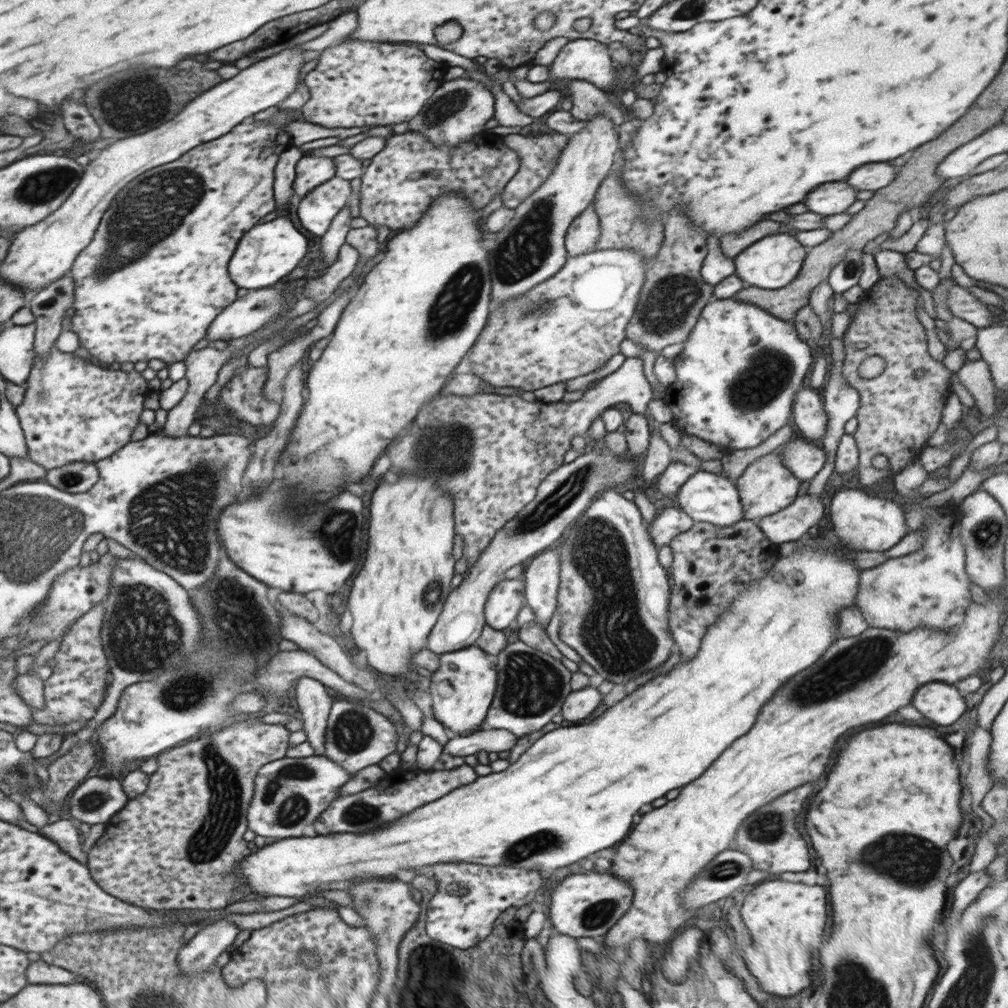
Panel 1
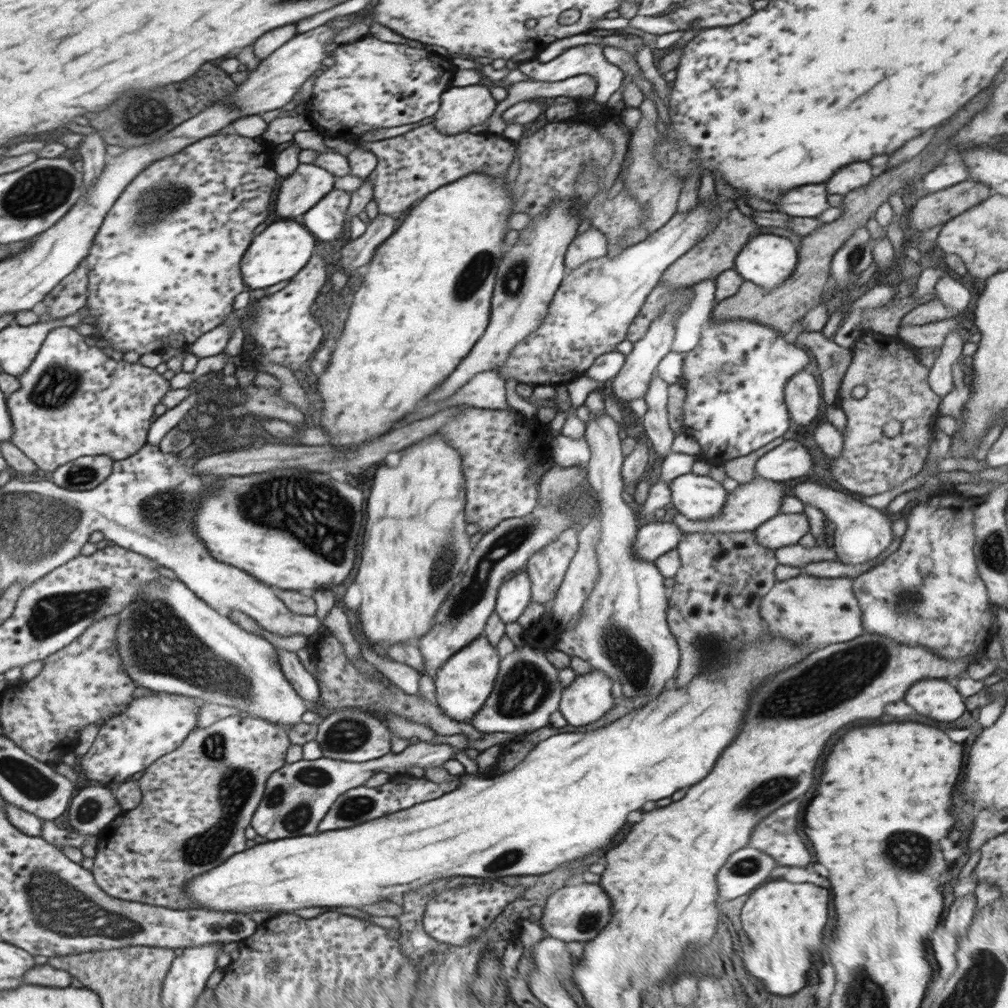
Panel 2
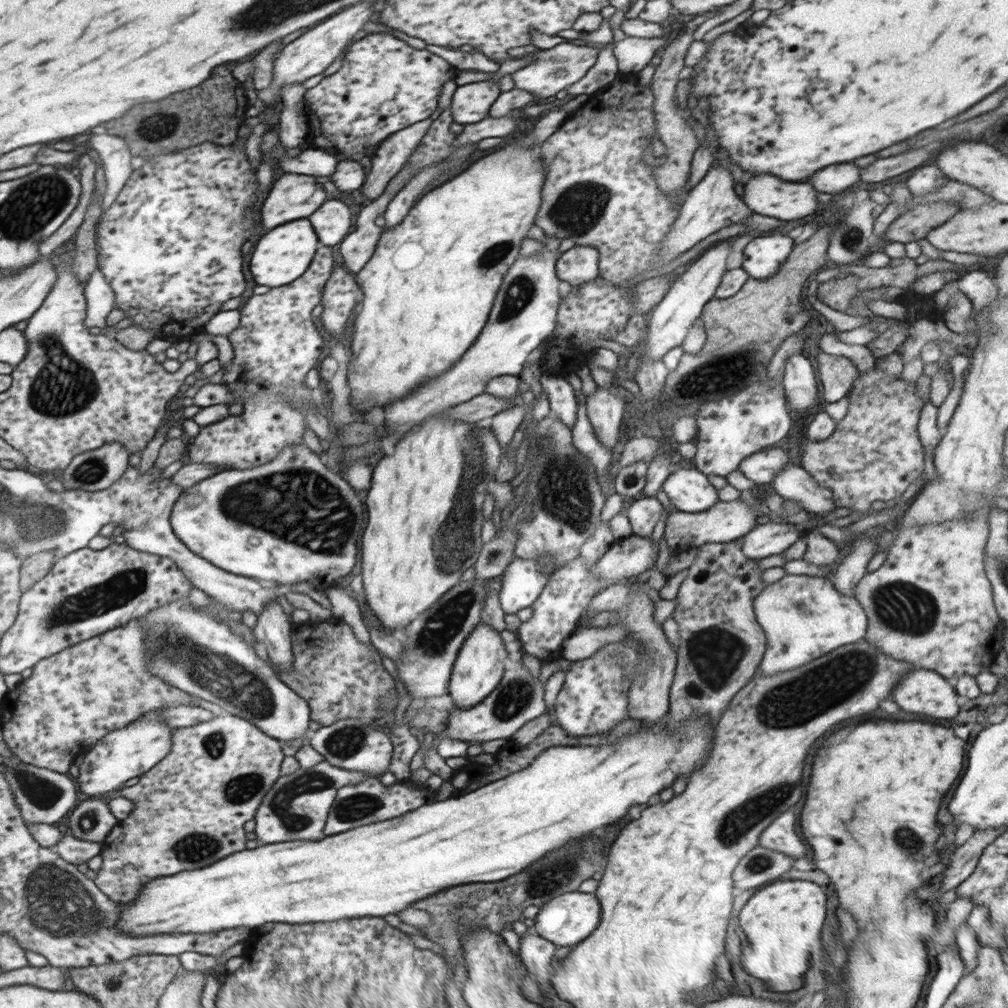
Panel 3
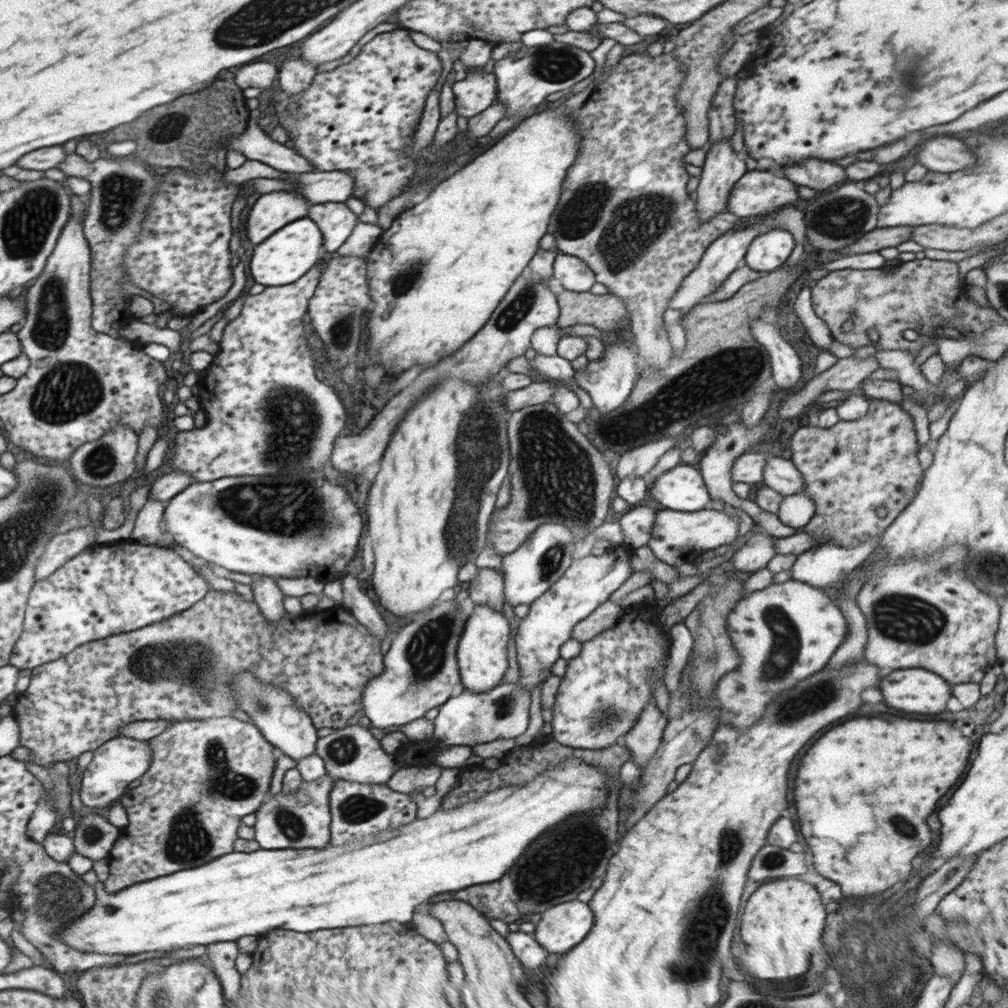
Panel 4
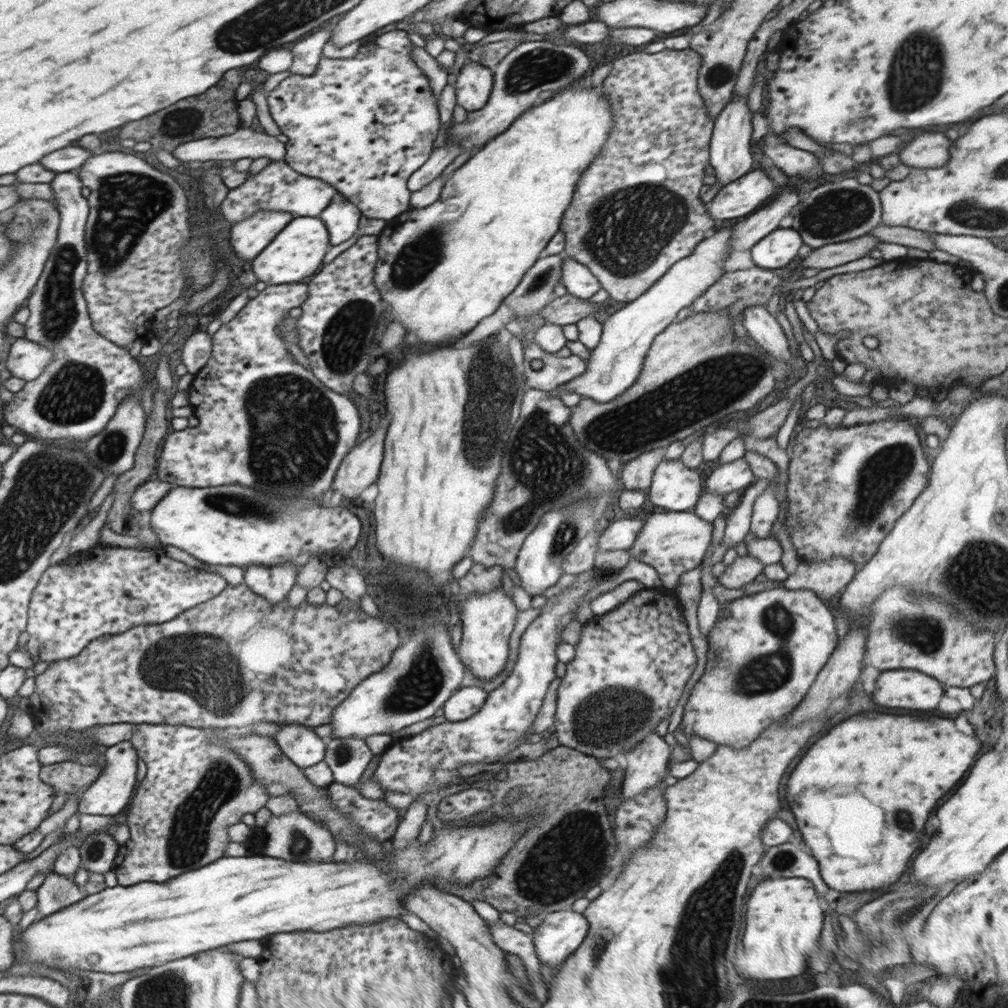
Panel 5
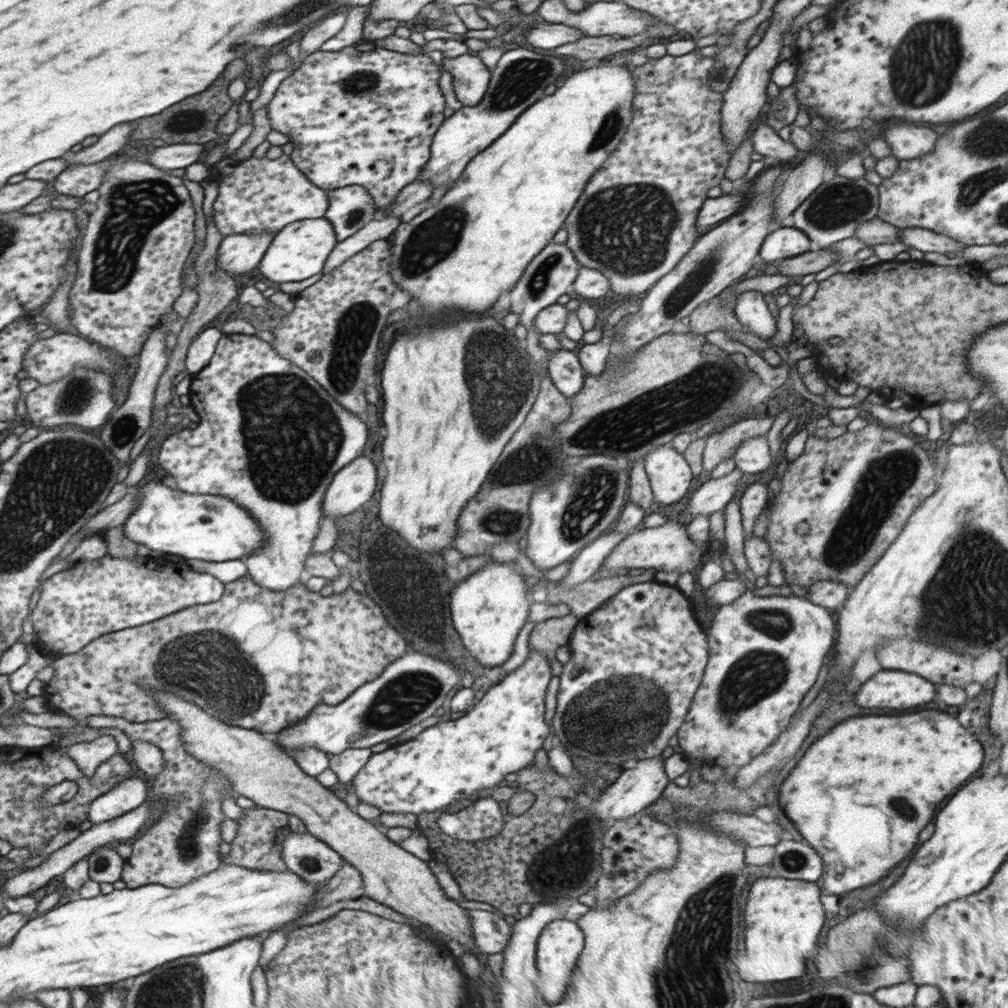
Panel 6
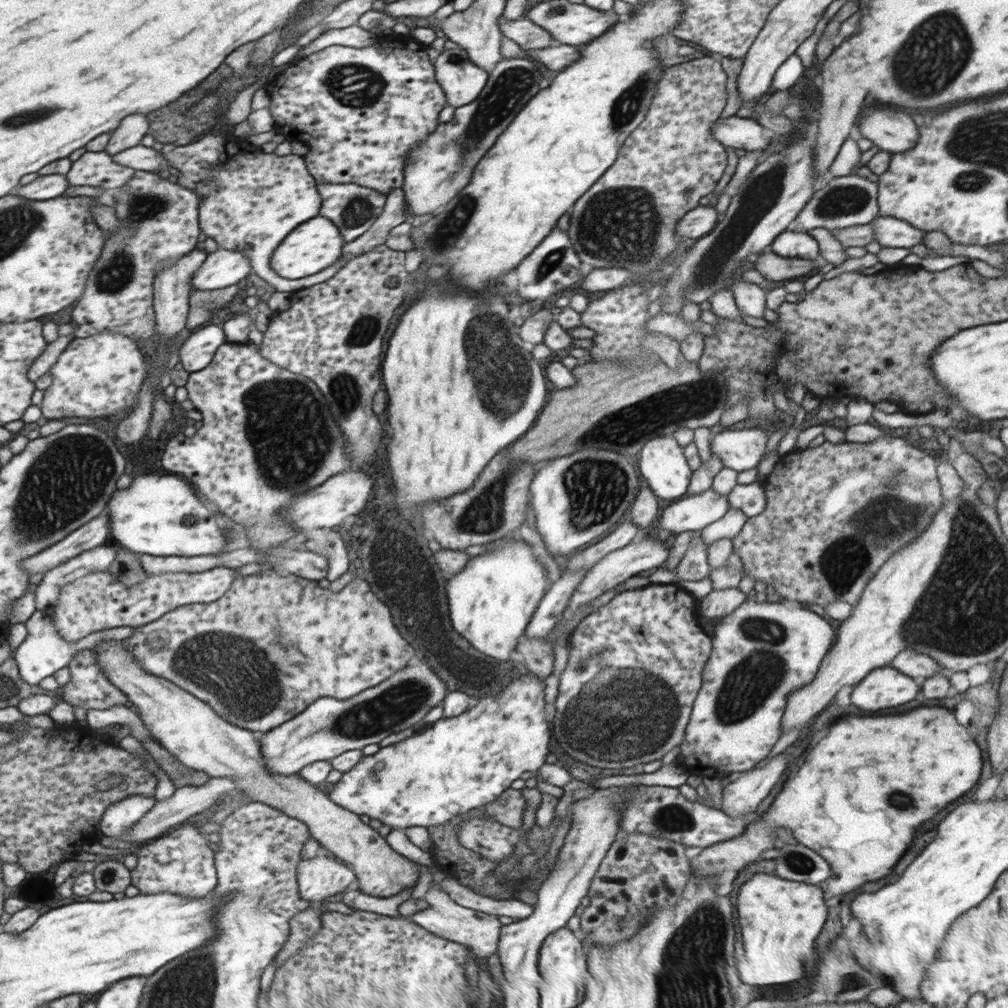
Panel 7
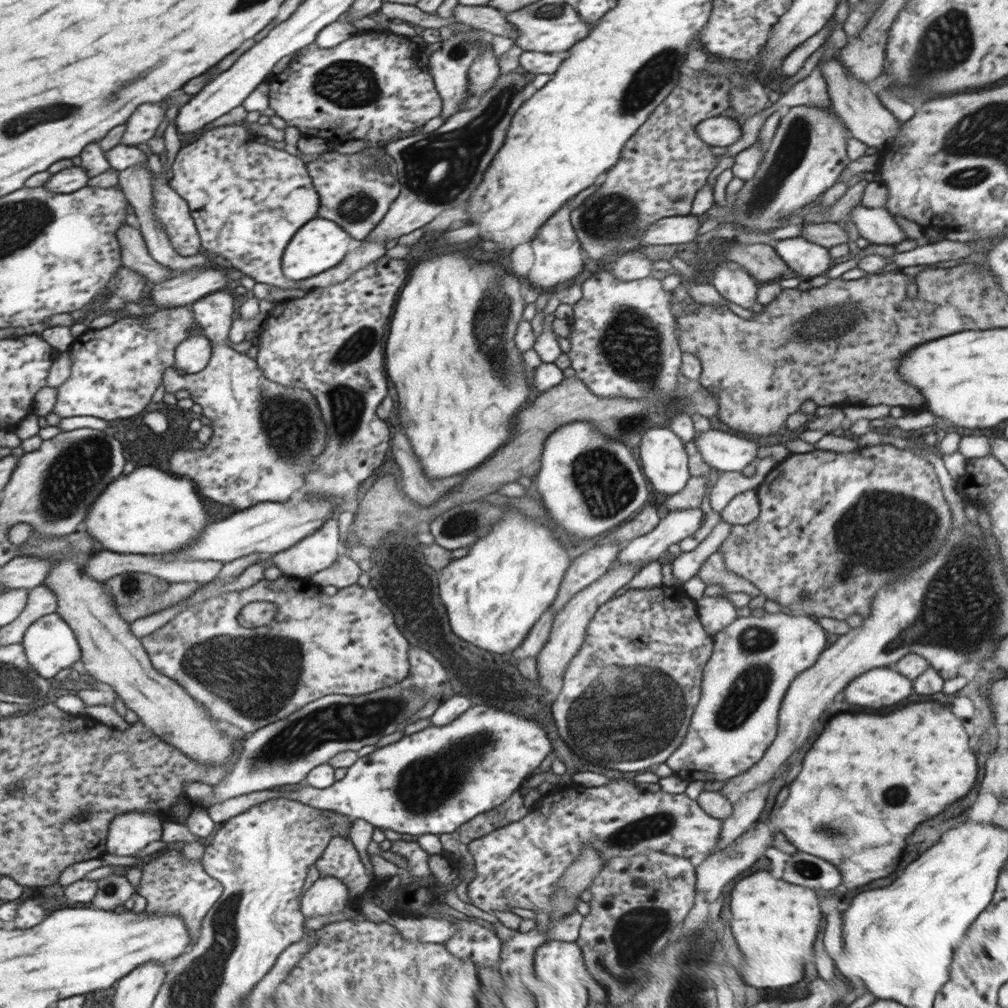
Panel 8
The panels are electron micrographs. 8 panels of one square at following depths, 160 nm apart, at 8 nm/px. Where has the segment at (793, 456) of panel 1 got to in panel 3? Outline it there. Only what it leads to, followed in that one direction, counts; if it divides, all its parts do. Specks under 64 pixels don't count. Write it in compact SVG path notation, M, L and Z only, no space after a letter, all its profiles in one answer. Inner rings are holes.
M767 448L742 460L739 465L740 472L745 474L755 484L768 484L774 480L777 472L790 463L790 455L778 448Z

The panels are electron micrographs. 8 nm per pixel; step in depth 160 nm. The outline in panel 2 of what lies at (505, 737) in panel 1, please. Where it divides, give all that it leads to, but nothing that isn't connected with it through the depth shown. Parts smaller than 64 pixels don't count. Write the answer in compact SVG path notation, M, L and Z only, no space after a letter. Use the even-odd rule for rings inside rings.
M419 741L408 745L398 754L392 752L366 762L348 762L344 760L326 758L304 760L294 763L285 763L282 768L275 770L266 781L265 793L252 817L252 828L257 834L278 840L280 838L296 838L302 835L314 835L320 821L331 809L334 801L347 790L362 786L378 772L386 772L396 777L406 772L410 766L428 768L442 766L444 762L453 758L456 751L465 751L466 748L457 748L452 744L432 744Z

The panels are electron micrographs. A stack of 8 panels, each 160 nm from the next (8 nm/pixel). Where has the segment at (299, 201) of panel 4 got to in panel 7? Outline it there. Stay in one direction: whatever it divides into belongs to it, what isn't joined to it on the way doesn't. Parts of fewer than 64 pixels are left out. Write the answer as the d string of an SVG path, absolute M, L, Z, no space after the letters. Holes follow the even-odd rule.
M218 247L214 253L208 253L206 260L192 273L191 288L207 292L240 282L242 278L246 278L252 272L249 258L245 254L246 252L241 252L241 250L226 250L221 247Z

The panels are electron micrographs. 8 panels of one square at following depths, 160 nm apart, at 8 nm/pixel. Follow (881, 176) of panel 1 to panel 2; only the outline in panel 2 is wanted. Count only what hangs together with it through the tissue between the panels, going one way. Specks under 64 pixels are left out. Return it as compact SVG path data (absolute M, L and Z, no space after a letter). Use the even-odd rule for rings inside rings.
M856 162L838 170L838 174L834 173L830 180L826 180L825 185L829 194L847 195L857 188L866 186L874 177L873 167L870 168L869 163Z

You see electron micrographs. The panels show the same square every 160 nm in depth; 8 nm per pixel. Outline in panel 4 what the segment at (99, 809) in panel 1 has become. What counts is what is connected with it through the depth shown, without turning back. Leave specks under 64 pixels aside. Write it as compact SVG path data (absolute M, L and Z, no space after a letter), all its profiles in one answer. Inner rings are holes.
M91 813L82 817L74 832L75 852L93 861L108 859L121 833L121 829L110 824L103 813Z

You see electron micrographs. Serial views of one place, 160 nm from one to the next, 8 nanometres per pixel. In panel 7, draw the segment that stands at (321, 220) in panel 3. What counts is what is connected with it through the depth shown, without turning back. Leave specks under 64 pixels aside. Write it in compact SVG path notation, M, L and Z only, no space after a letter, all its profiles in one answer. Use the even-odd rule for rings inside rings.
M324 183L317 185L322 202L319 216L331 220L340 231L346 243L356 240L374 224L386 204L387 195L359 184Z

